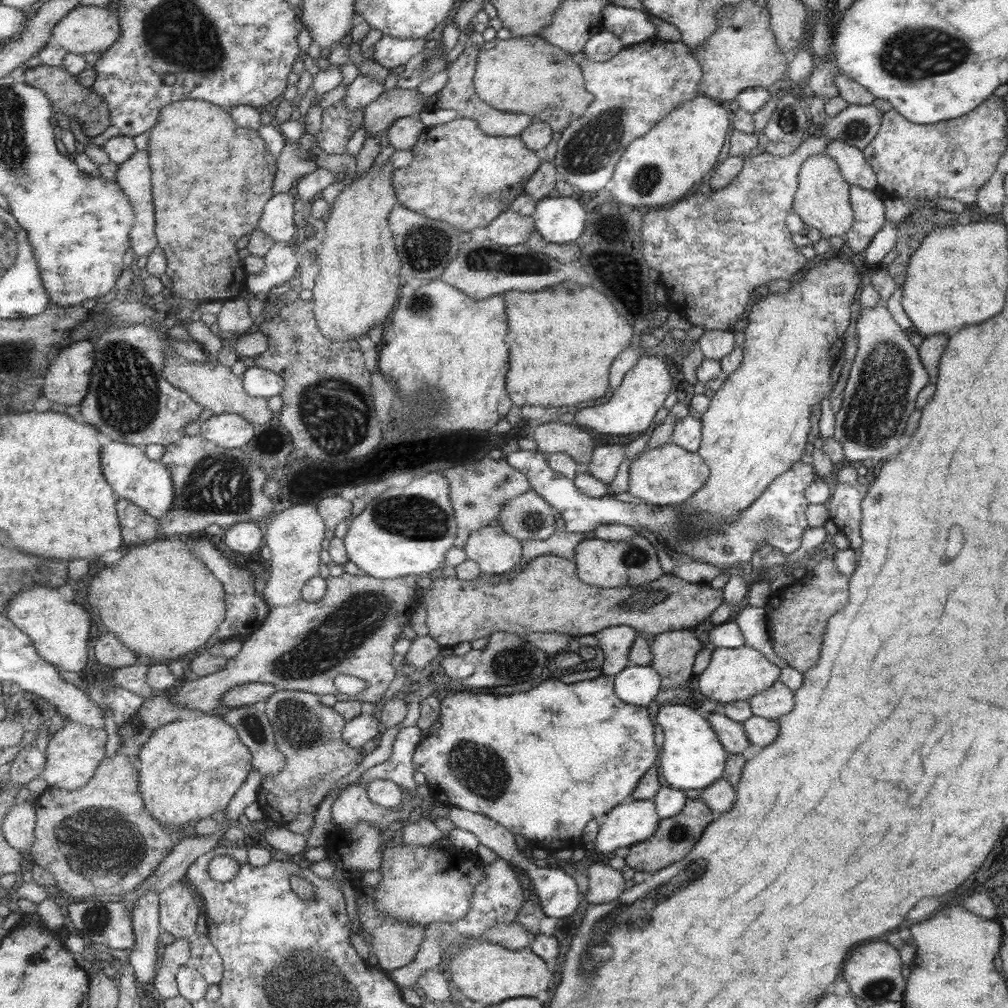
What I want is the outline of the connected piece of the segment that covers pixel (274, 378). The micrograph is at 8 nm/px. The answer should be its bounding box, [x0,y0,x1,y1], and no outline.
[243,365,286,399]

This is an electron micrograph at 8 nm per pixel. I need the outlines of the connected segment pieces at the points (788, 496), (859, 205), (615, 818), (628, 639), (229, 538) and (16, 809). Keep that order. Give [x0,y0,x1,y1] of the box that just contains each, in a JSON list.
[[506,449,814,569],[843,185,884,252],[595,800,659,853],[595,625,637,677],[223,521,265,555],[3,800,38,853]]

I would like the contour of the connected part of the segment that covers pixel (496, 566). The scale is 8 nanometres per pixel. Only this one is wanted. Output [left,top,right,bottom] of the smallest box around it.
[466,525,523,575]

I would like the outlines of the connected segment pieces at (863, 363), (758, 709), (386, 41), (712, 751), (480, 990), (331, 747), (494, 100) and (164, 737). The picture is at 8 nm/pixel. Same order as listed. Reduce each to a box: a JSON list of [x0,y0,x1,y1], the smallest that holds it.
[[832,304,927,464],[747,680,794,720],[373,35,434,69],[655,704,726,791],[445,937,553,1005],[258,690,364,825],[474,35,595,133],[139,713,255,835]]

